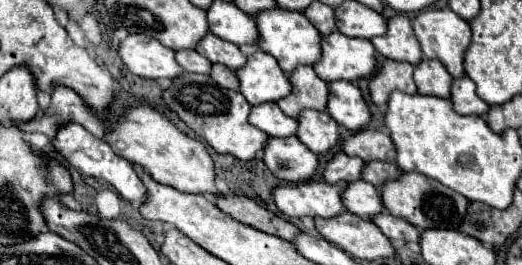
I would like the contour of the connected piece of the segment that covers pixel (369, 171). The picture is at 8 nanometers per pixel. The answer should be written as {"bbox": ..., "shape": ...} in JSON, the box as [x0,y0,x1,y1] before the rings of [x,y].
{"bbox":[362,162,402,188],"shape":[[[366,162],[364,170],[362,170],[362,180],[380,188],[380,184],[384,184],[390,178],[396,178],[400,172],[402,170],[390,162]]]}

